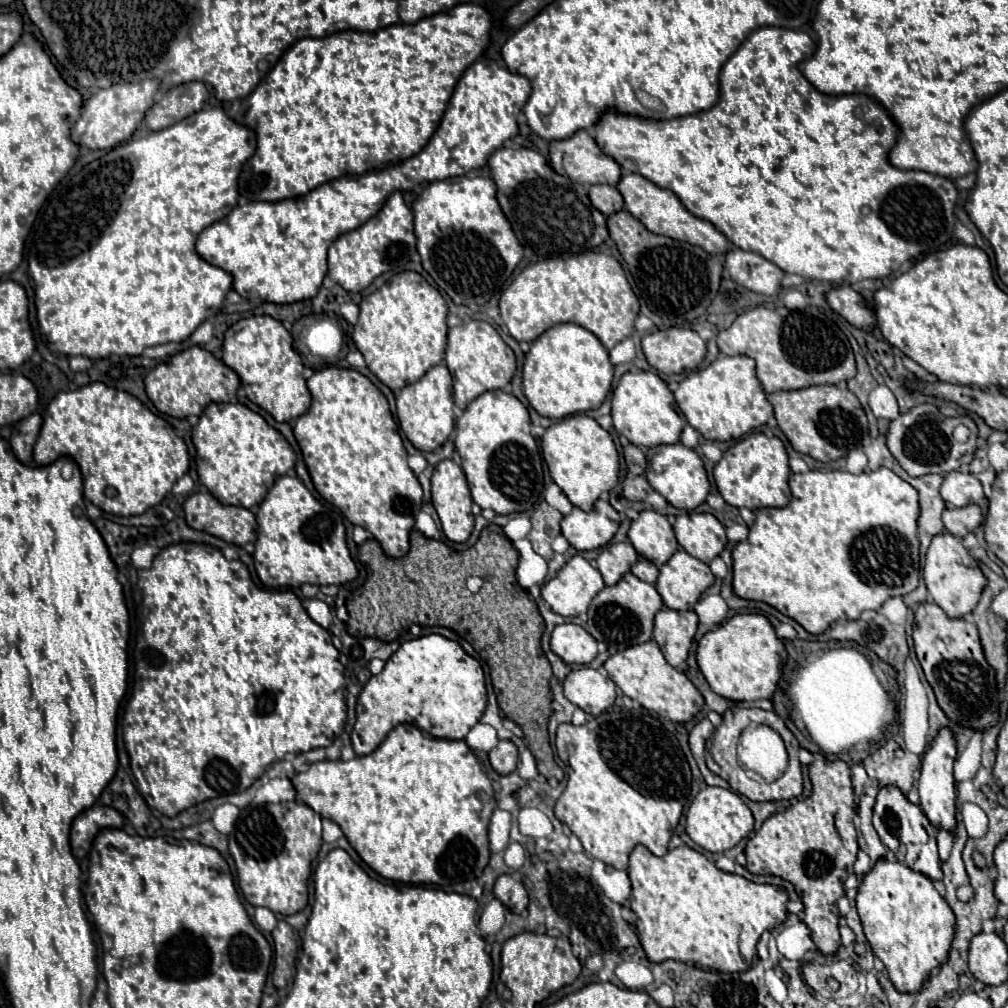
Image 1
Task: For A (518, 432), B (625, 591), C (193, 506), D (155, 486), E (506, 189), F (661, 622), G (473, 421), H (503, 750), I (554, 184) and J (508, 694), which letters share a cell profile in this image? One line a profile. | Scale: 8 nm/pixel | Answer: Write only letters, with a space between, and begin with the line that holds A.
A G
B
C
D
E I
F
H
J

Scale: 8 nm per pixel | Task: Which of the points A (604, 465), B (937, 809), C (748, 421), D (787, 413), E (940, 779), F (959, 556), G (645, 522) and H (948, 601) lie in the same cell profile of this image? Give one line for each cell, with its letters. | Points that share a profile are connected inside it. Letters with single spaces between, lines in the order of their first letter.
A
B E
C
D
F H
G

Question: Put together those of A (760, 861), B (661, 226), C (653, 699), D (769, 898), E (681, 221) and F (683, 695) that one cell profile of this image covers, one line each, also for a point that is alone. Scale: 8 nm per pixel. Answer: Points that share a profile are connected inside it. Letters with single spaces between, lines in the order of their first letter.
A
B E
C F
D

